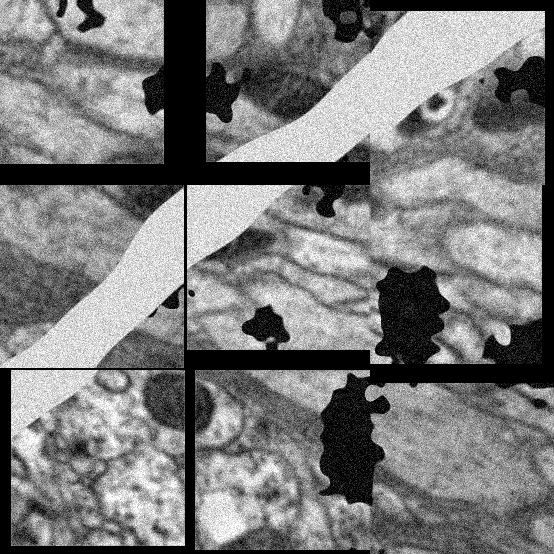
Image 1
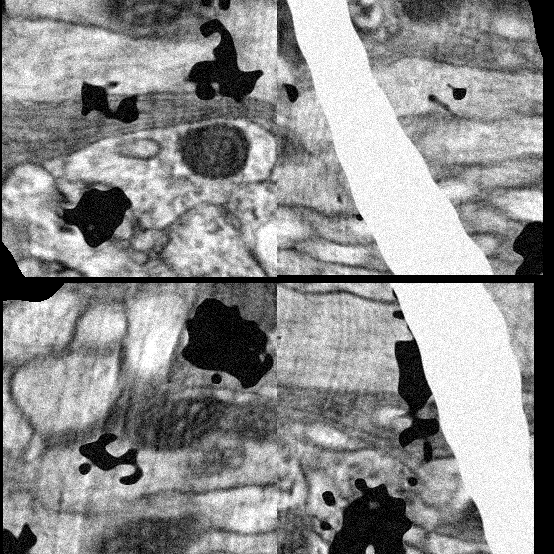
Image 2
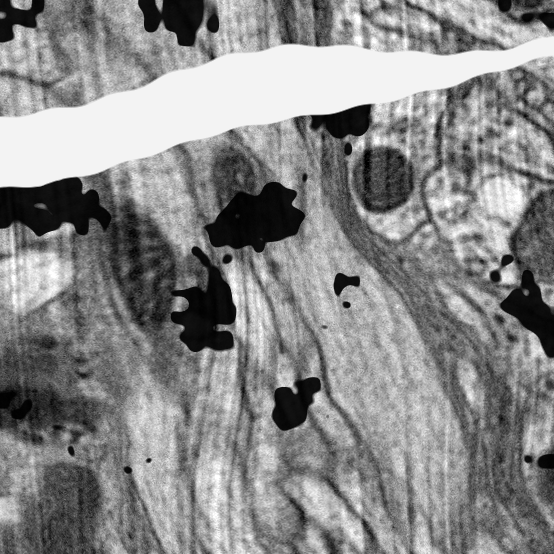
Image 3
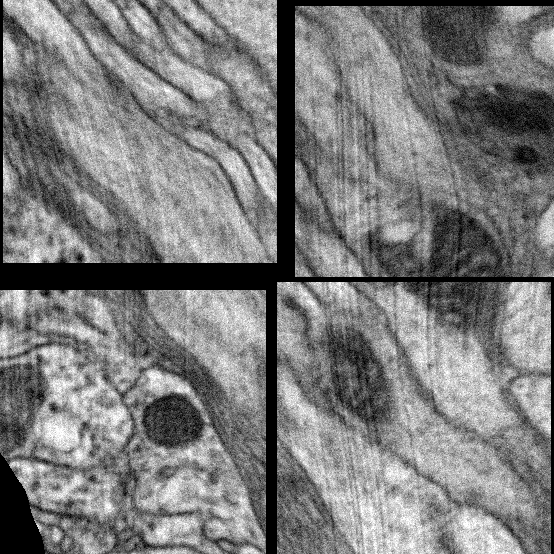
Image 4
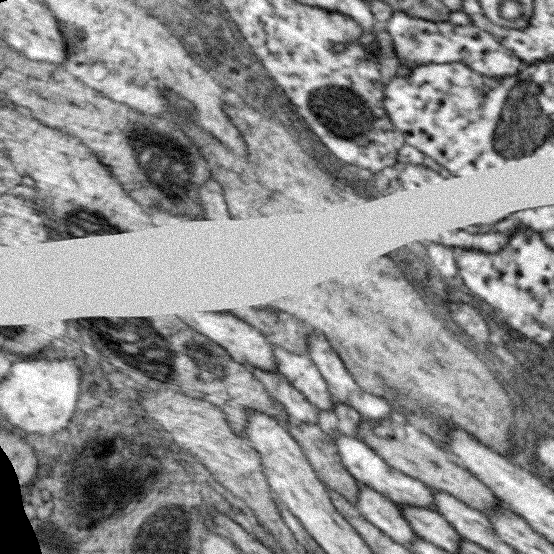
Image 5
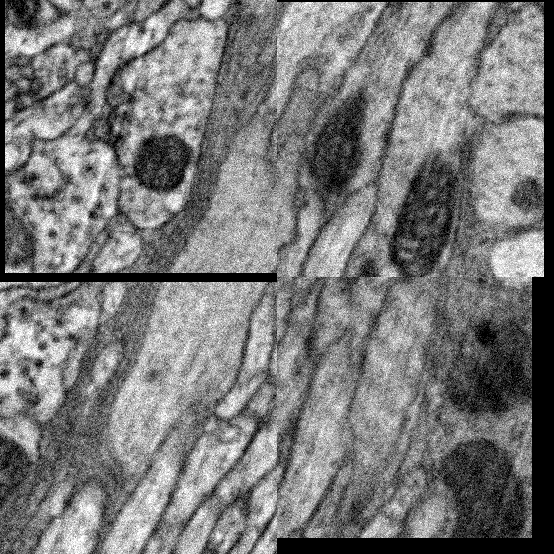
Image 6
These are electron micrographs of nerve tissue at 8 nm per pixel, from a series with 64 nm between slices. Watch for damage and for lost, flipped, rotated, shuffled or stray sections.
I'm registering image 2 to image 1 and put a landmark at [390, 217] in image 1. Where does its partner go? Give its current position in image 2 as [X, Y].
[317, 162]

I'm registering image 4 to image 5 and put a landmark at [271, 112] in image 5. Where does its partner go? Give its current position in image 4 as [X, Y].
[237, 421]

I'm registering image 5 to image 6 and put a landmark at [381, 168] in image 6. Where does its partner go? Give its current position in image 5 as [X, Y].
[125, 191]

